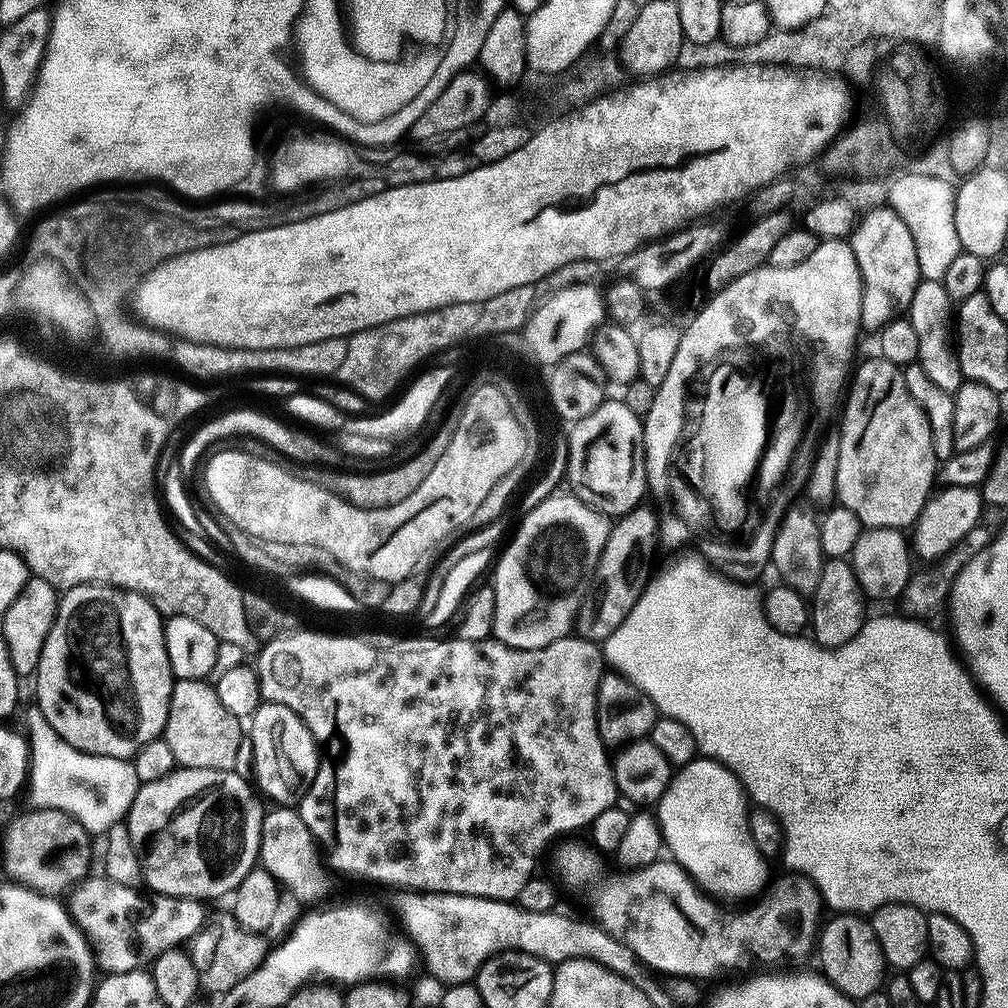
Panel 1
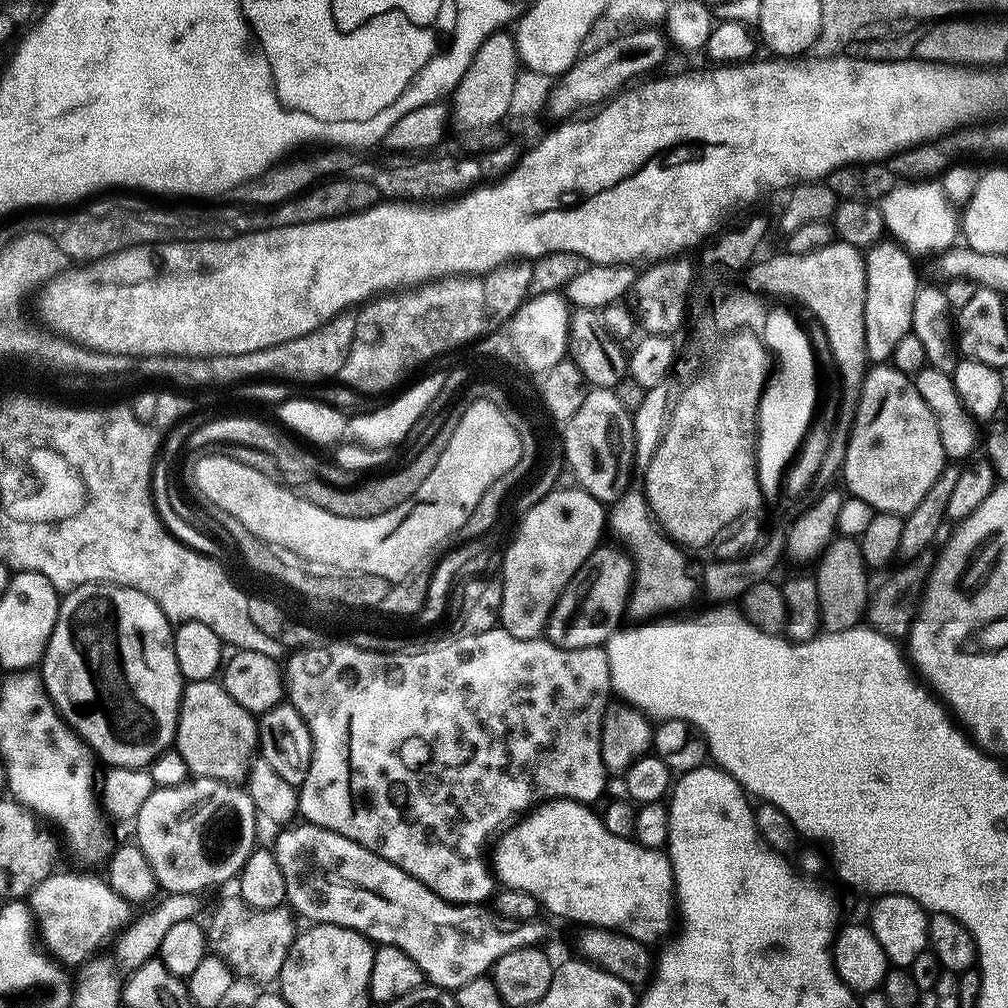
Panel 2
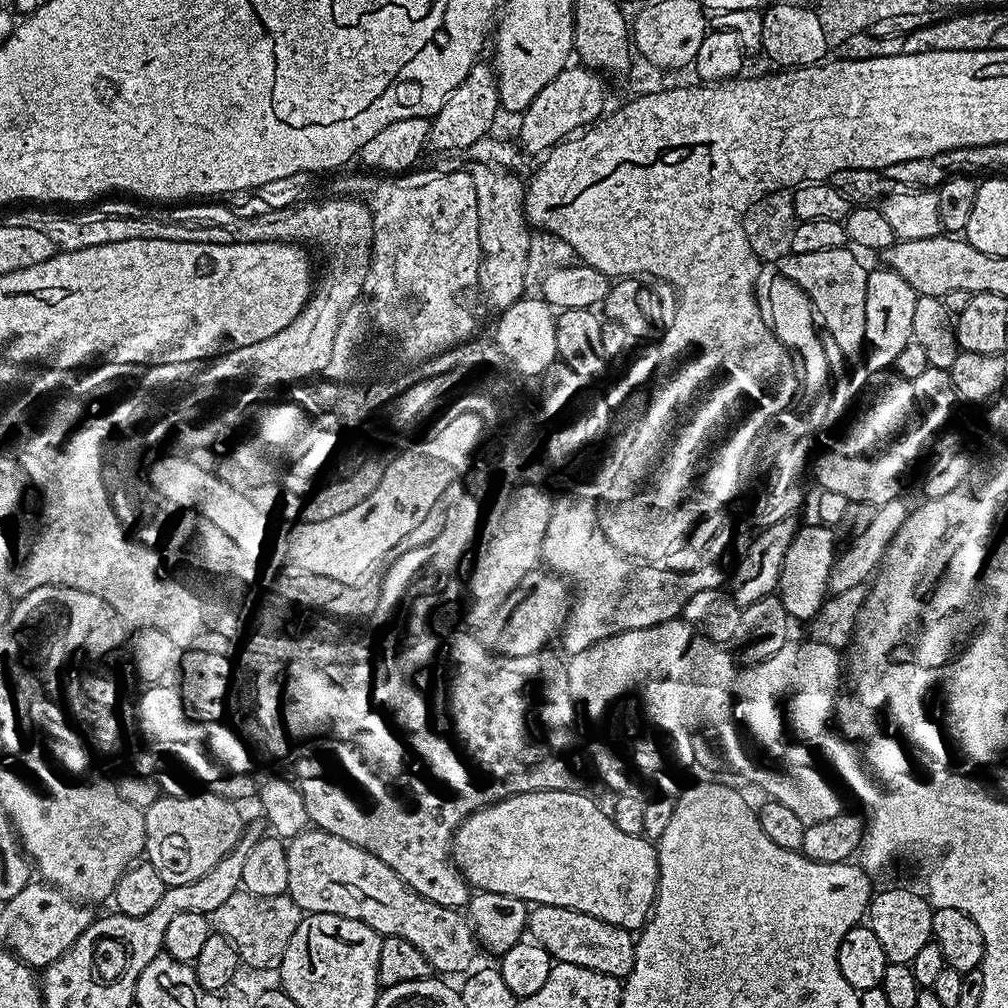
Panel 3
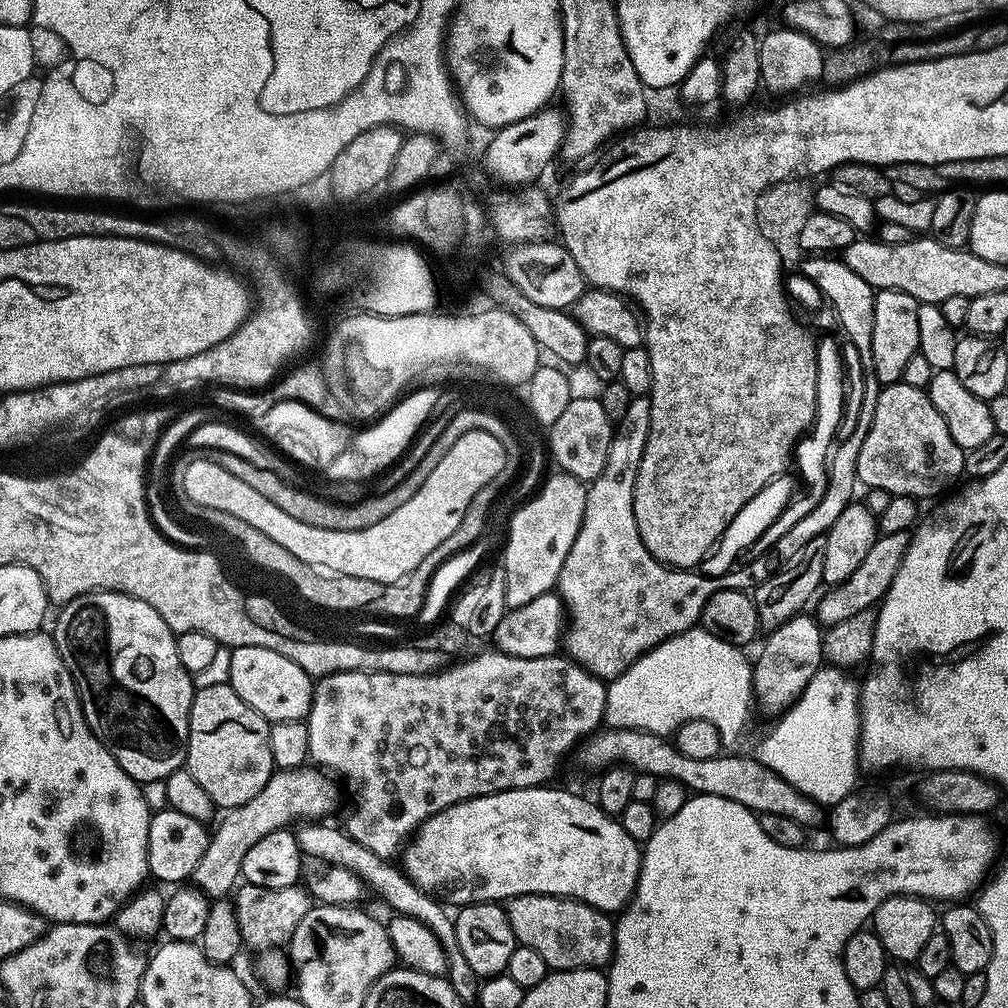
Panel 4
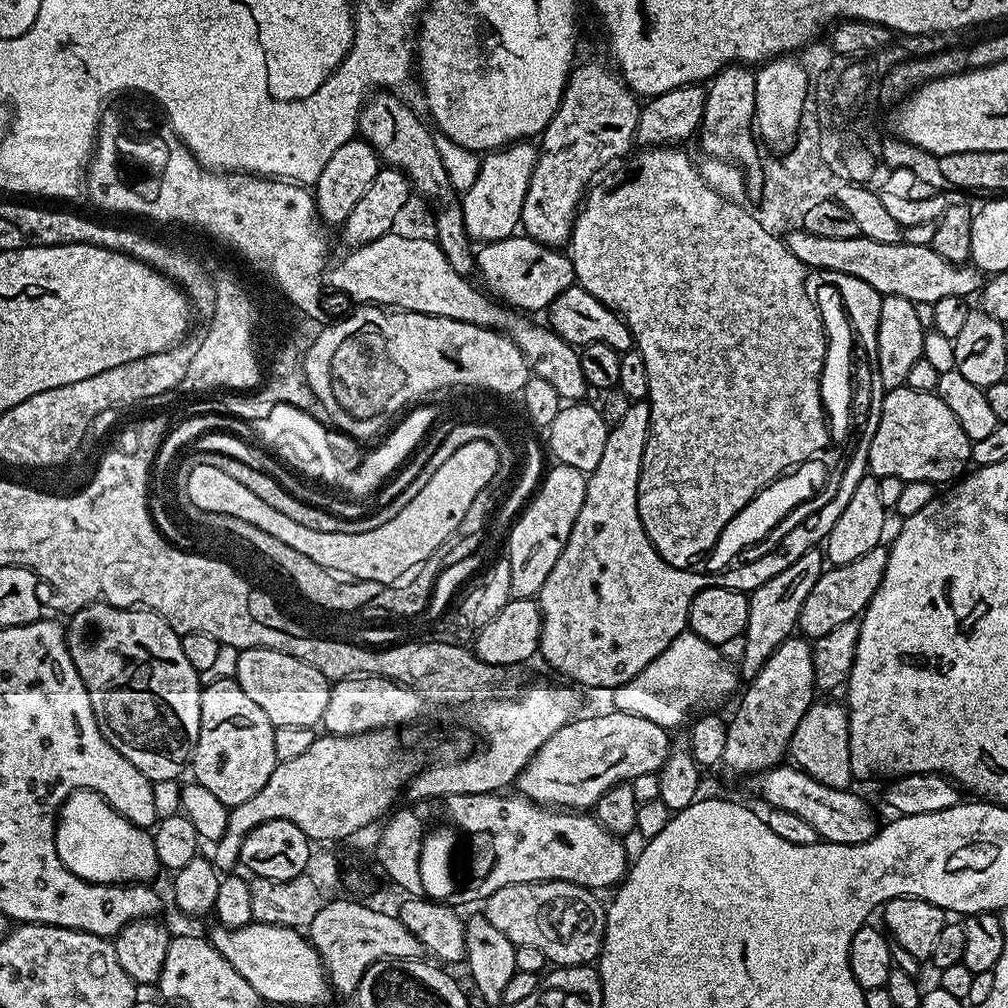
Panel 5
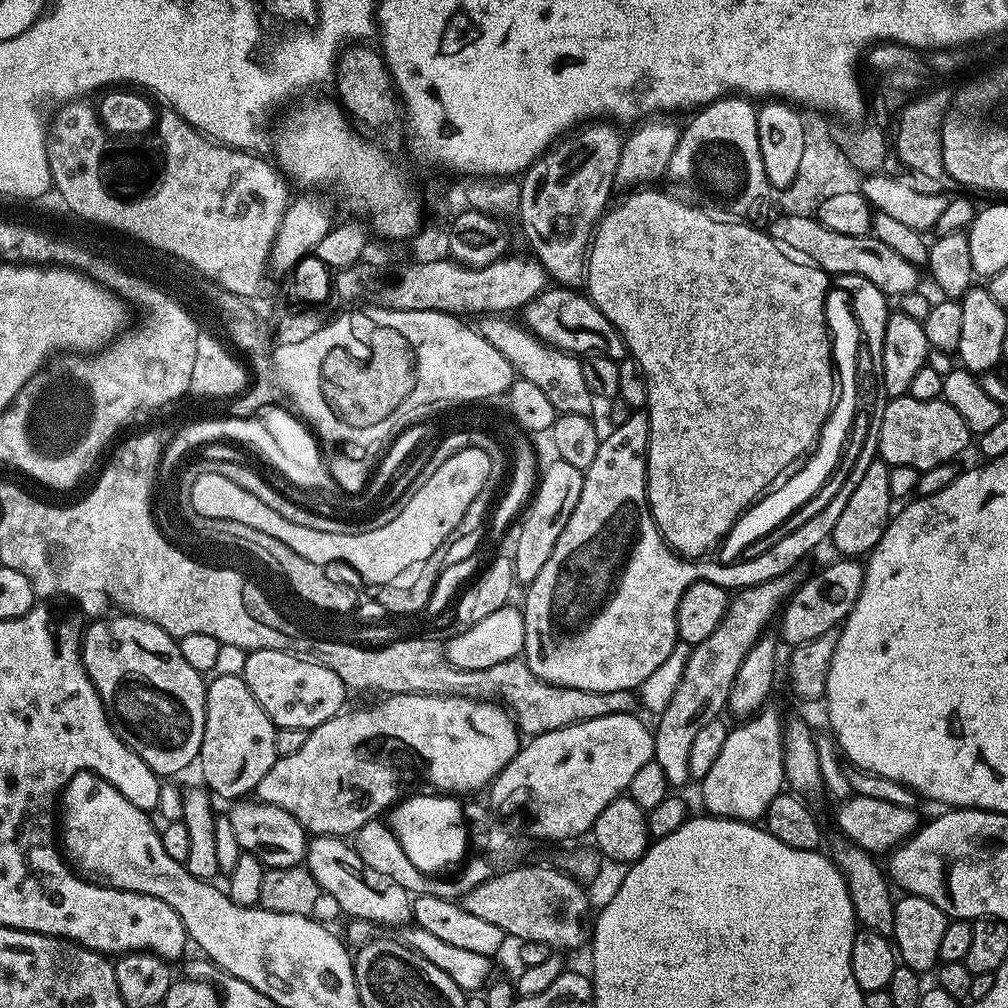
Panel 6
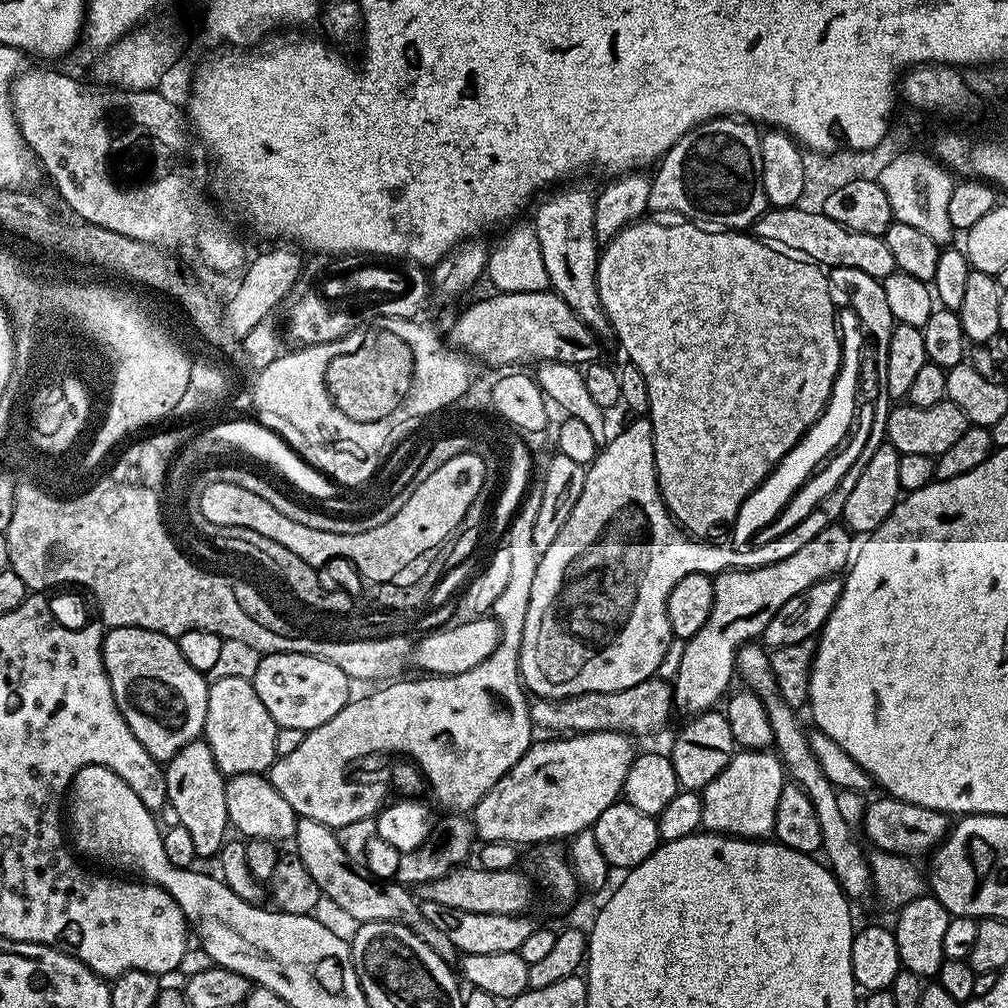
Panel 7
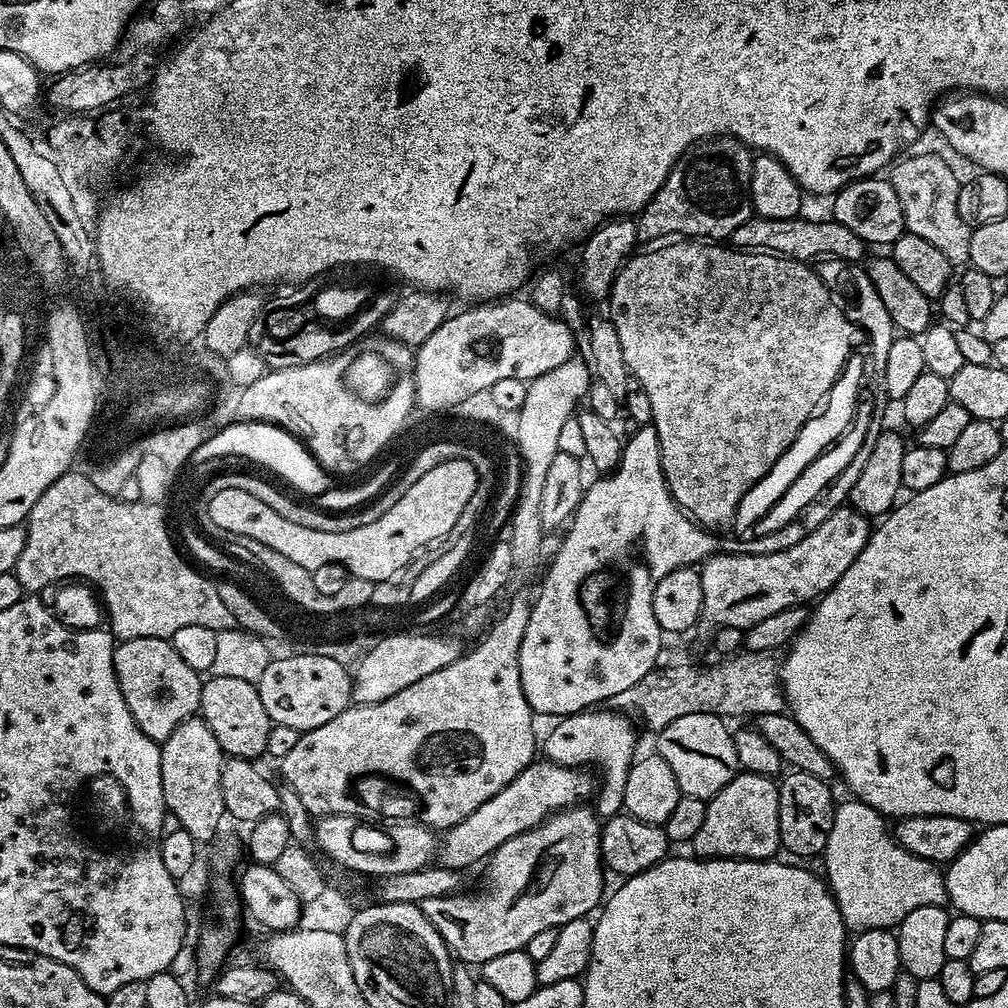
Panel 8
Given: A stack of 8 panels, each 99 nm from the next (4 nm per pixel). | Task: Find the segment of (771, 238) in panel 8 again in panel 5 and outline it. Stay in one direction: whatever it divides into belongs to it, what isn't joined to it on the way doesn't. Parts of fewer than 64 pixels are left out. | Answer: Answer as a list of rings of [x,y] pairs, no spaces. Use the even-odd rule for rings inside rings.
[[[792,230],[786,236],[790,254],[802,262],[805,269],[821,268],[824,274],[837,272],[854,278],[862,278],[866,286],[874,286],[881,297],[901,296],[914,303],[933,304],[938,298],[962,296],[972,298],[982,287],[982,276],[975,267],[968,264],[951,264],[942,254],[926,245],[906,243],[887,244],[874,242],[865,236],[854,238],[818,238],[803,230]]]

